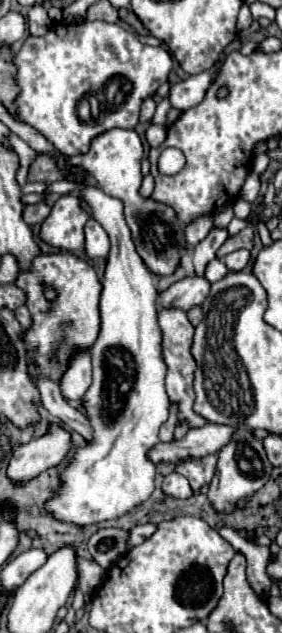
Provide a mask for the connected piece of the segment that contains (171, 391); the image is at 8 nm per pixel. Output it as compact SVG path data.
M159 310L159 326L163 330L163 358L167 360L167 396L169 402L177 404L177 416L179 420L187 422L189 428L199 428L205 426L207 420L199 414L193 412L193 402L195 402L195 390L193 390L193 374L197 370L195 358L191 356L191 344L193 344L193 326L187 320L185 312L179 310Z

